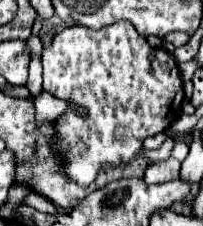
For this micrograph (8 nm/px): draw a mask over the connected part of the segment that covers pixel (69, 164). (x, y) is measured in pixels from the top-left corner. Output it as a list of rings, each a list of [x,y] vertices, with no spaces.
[[[117,21],[99,31],[83,25],[71,25],[57,33],[53,45],[43,51],[43,87],[57,99],[67,101],[71,107],[79,107],[67,109],[53,121],[55,133],[49,139],[49,147],[55,155],[67,157],[61,173],[81,187],[89,187],[97,179],[103,165],[111,163],[119,167],[133,161],[143,149],[145,137],[157,135],[171,127],[181,113],[181,103],[185,99],[181,73],[173,55],[161,47],[149,47],[147,39],[141,37],[129,21]]]

